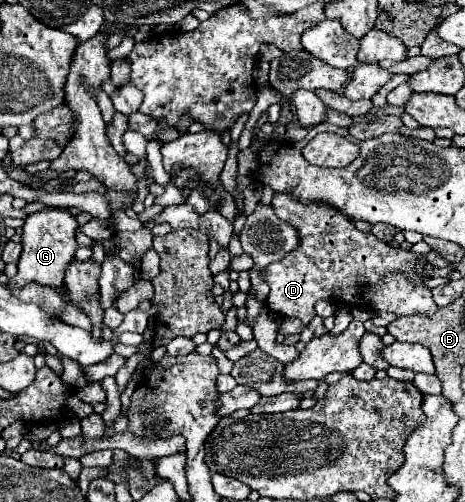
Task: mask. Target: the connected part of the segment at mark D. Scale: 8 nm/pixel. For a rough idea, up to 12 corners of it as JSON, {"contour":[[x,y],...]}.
{"contour":[[271,201],[301,245],[265,267],[267,305],[307,325],[321,299],[437,311],[393,249],[329,203]]}

